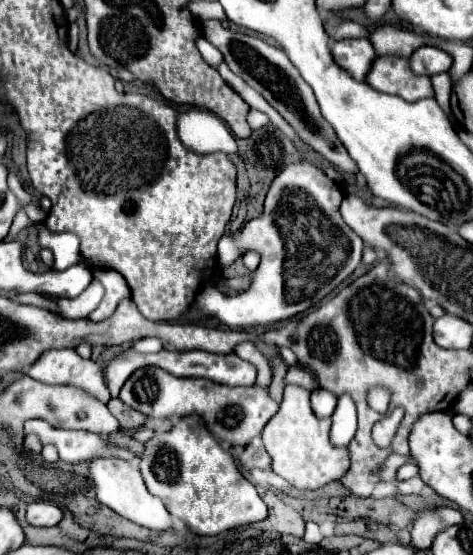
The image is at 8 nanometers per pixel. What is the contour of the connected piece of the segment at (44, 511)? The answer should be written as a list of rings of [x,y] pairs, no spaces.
[[[30,503],[26,519],[36,527],[54,527],[62,521],[62,509],[52,503]]]

